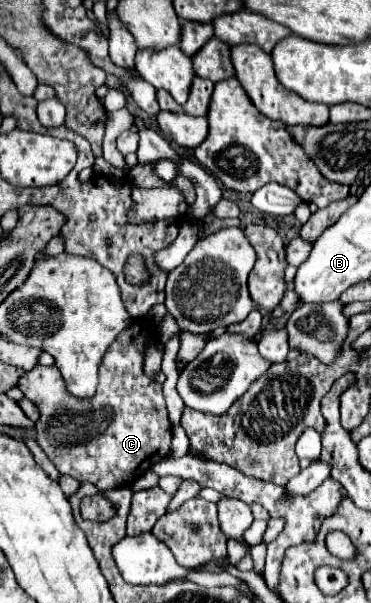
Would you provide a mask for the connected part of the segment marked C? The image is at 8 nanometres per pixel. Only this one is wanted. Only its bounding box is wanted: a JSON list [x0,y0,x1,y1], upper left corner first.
[18,318,172,490]

